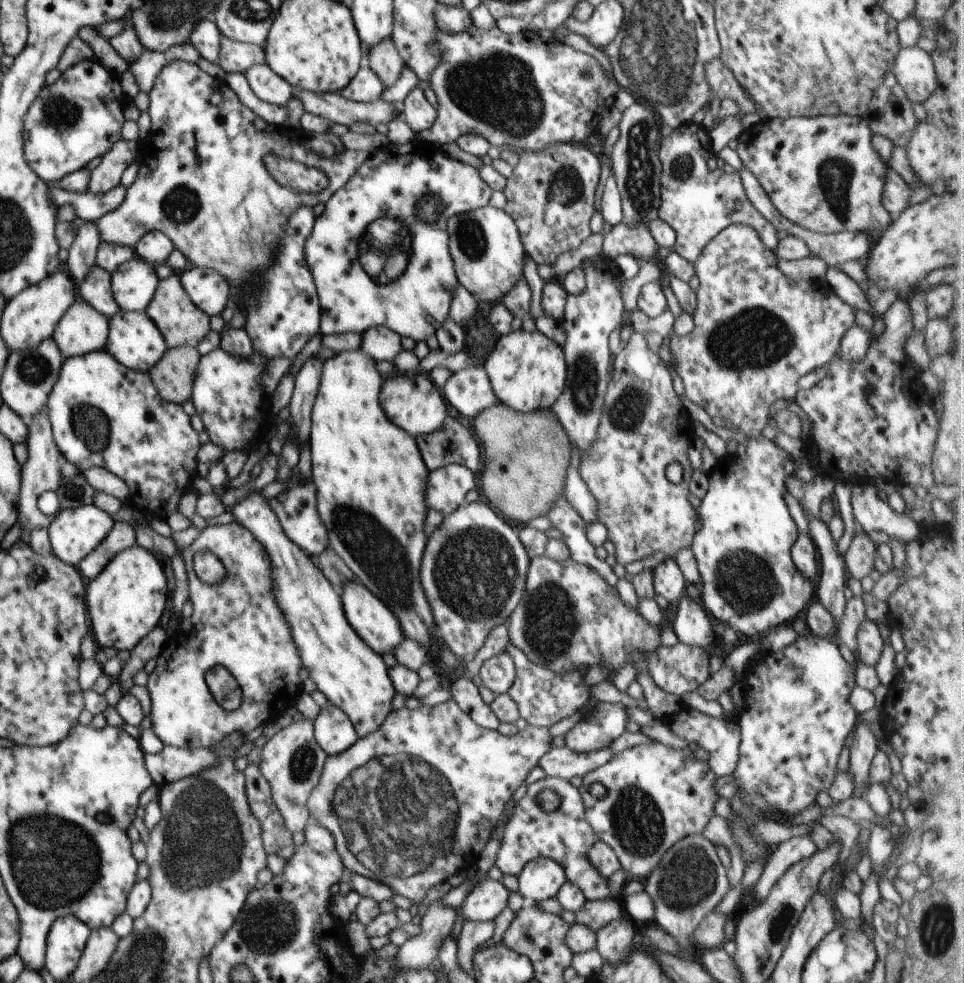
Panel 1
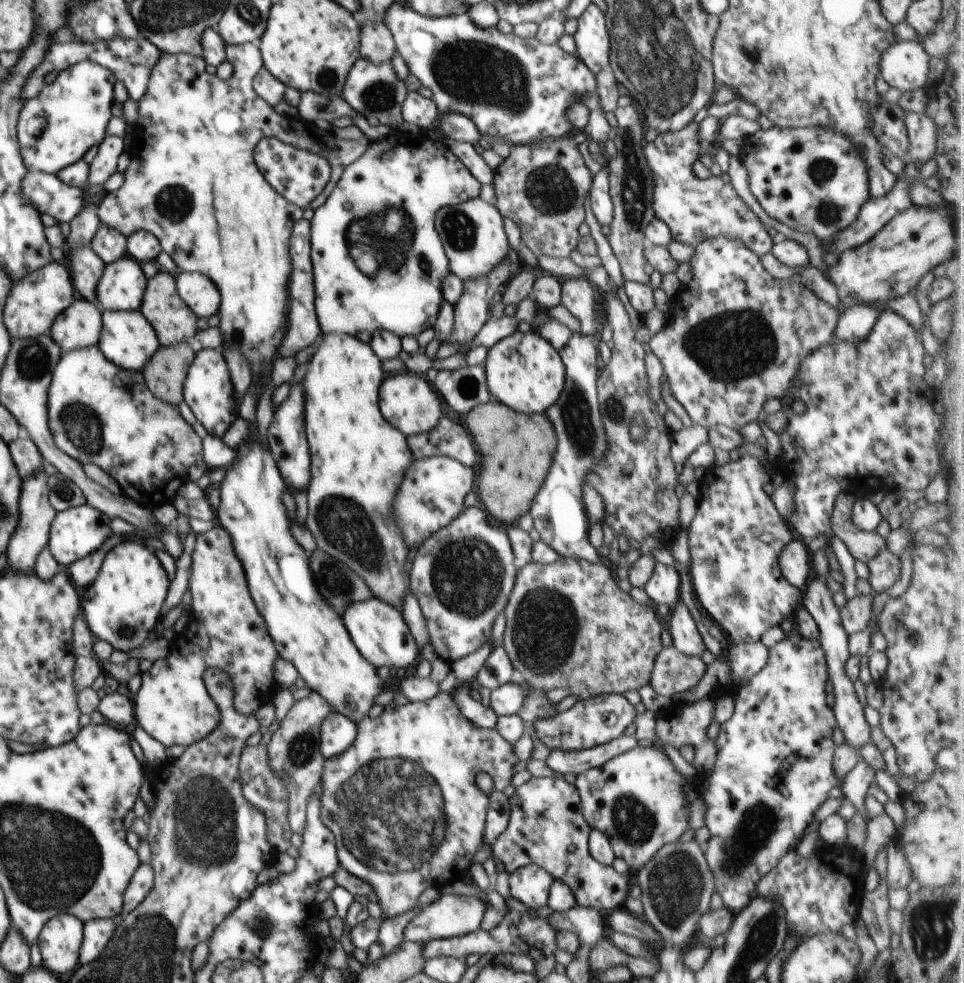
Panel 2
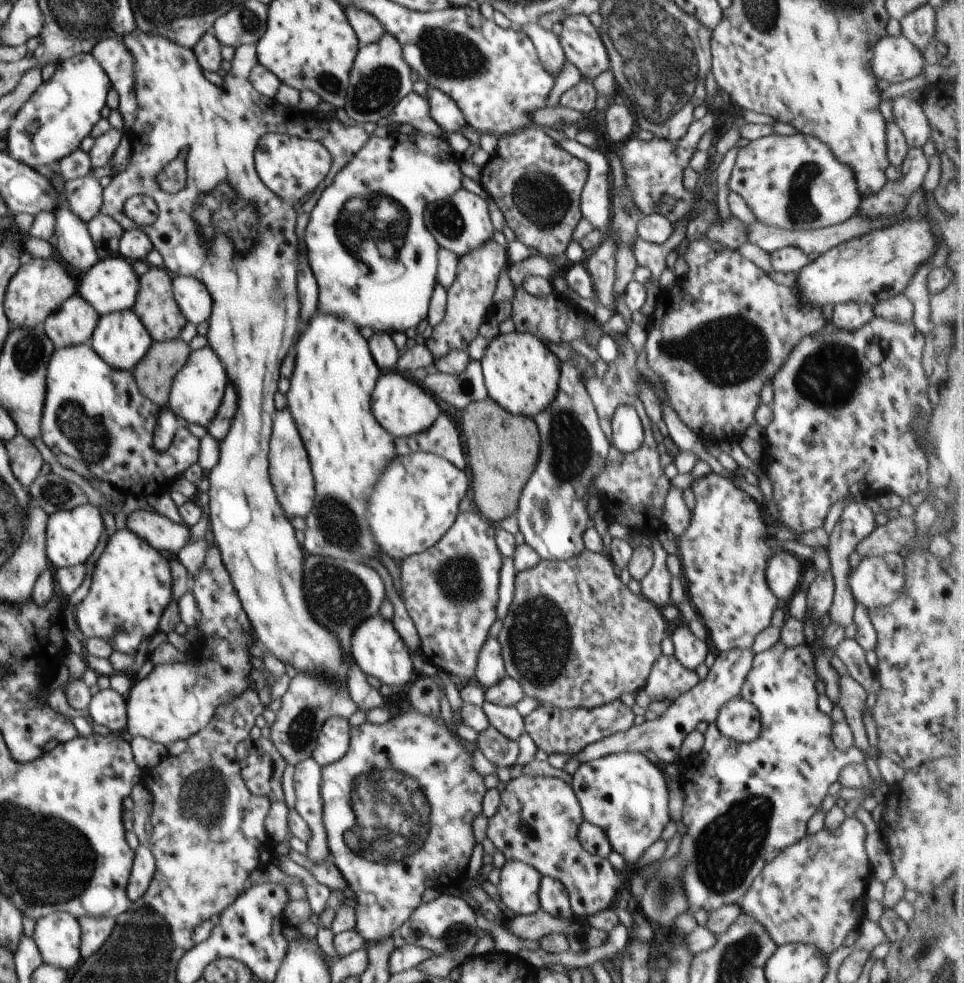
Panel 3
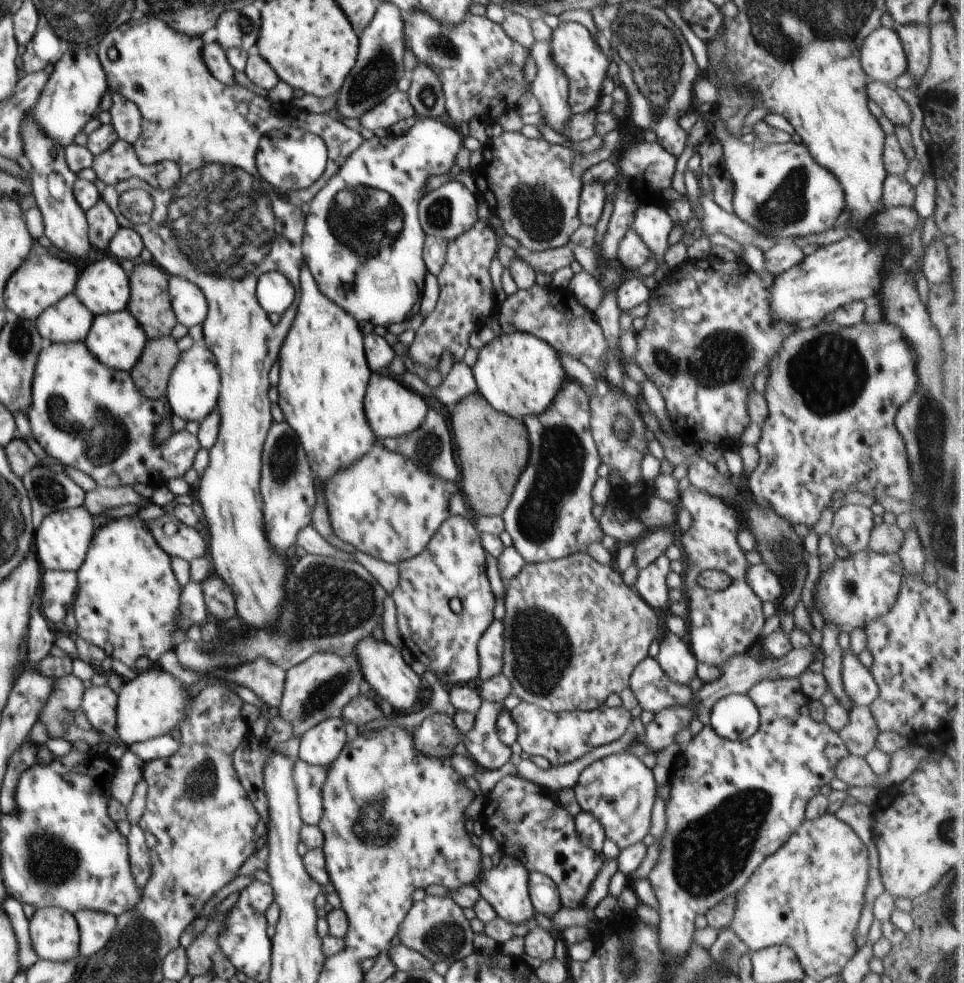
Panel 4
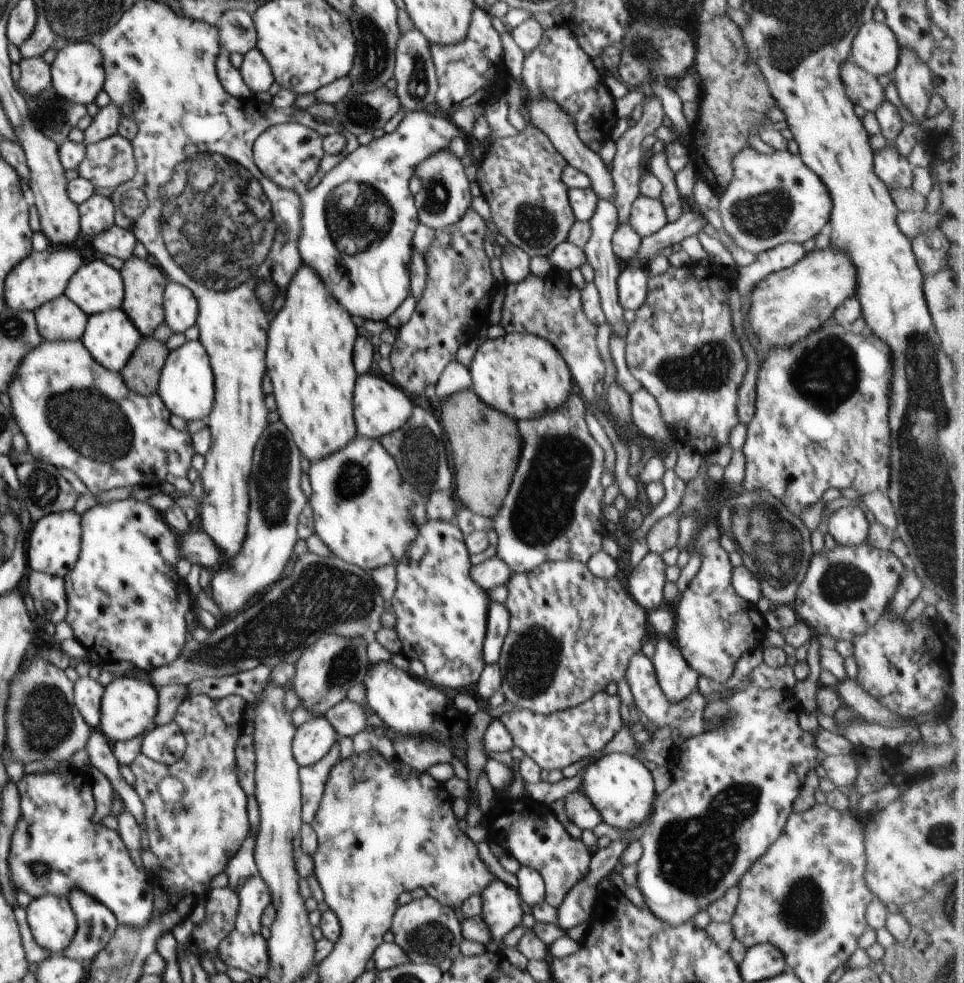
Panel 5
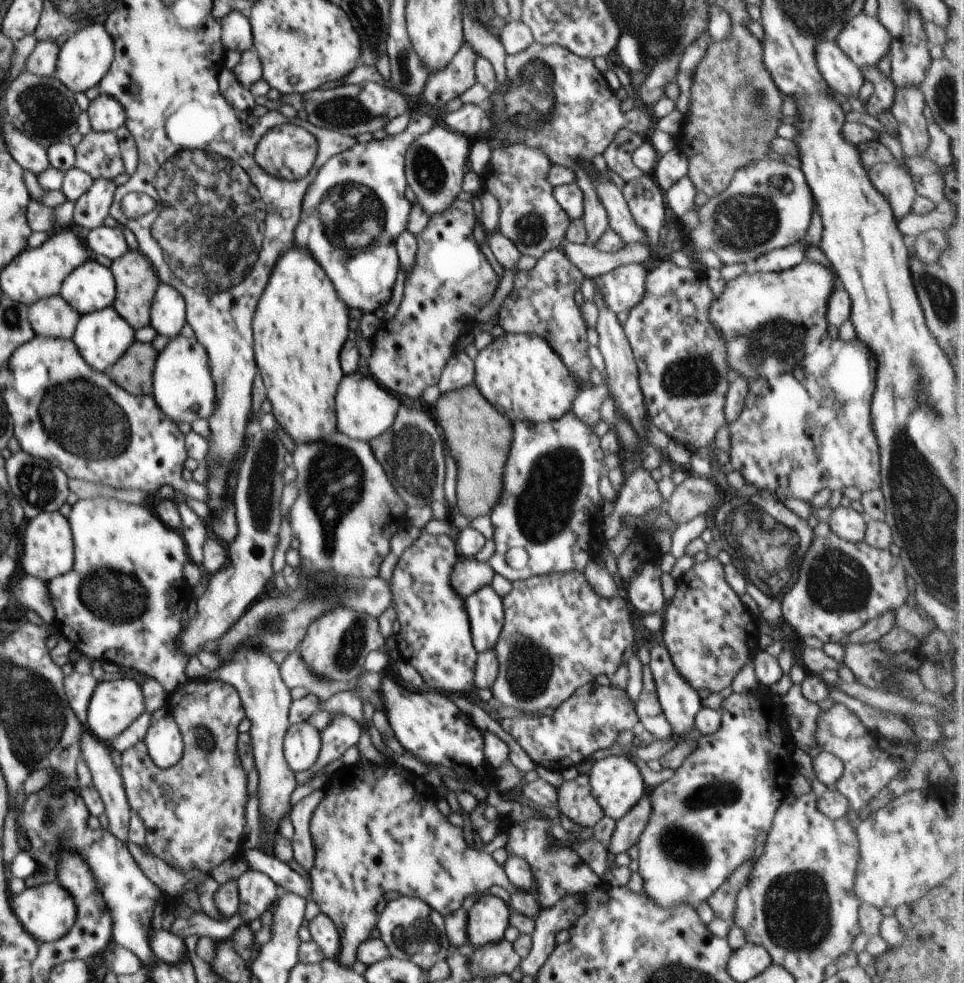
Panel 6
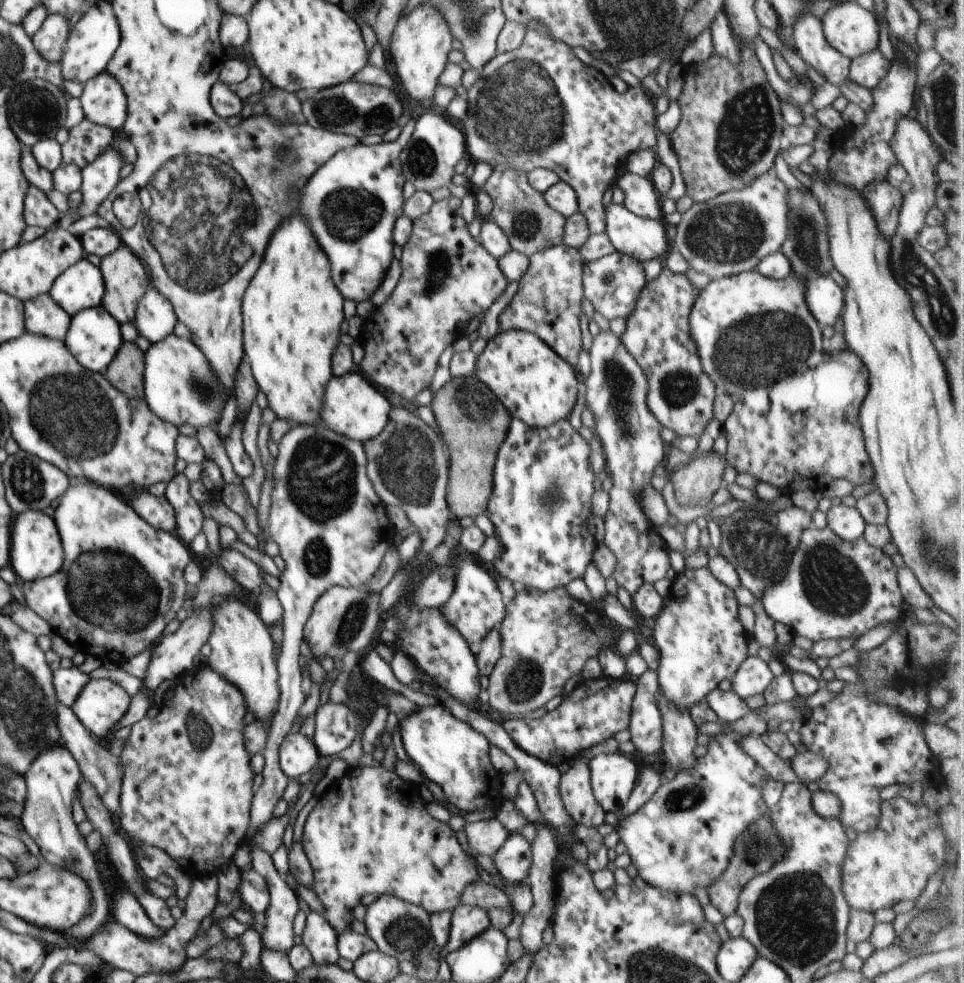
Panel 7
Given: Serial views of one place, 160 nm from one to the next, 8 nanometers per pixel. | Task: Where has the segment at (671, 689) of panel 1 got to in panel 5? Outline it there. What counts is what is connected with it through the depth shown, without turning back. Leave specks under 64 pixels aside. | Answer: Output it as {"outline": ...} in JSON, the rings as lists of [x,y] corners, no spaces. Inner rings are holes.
{"outline":[[[636,653],[632,656],[625,672],[625,679],[632,691],[638,710],[644,712],[648,720],[657,724],[659,728],[664,728],[664,726],[668,726],[671,730],[676,728],[676,730],[680,731],[680,735],[684,737],[693,737],[694,735],[702,734],[706,730],[705,721],[707,716],[704,715],[704,711],[707,702],[702,694],[697,690],[691,696],[686,697],[685,700],[671,703],[657,681],[653,662],[644,653]]]}

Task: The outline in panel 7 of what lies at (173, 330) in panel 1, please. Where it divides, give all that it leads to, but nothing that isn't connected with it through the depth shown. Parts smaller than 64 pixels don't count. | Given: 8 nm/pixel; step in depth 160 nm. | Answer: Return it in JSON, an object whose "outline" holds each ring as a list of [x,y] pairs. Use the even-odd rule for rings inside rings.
{"outline":[[[121,244],[112,254],[101,258],[99,267],[105,280],[105,293],[101,306],[119,323],[134,323],[138,303],[151,286],[146,266],[126,245]]]}

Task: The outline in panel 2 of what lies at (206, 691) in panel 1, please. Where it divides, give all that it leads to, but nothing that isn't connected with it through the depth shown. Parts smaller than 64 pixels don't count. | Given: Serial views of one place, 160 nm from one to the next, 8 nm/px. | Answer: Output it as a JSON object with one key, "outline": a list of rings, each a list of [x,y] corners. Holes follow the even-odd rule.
{"outline":[[[220,524],[197,536],[190,565],[189,591],[192,595],[190,612],[194,612],[194,616],[210,620],[210,626],[212,626],[210,640],[202,638],[200,642],[194,642],[184,636],[182,638],[177,636],[171,643],[168,656],[155,660],[150,670],[141,673],[142,682],[134,703],[136,725],[140,725],[165,747],[174,746],[174,744],[189,747],[208,736],[221,721],[221,712],[208,695],[203,681],[203,674],[207,668],[214,666],[228,674],[235,690],[234,706],[243,715],[255,714],[259,707],[272,702],[276,694],[275,688],[278,687],[274,680],[274,662],[278,660],[279,652],[274,646],[264,617],[259,613],[251,597],[246,573],[235,555],[232,537]]]}

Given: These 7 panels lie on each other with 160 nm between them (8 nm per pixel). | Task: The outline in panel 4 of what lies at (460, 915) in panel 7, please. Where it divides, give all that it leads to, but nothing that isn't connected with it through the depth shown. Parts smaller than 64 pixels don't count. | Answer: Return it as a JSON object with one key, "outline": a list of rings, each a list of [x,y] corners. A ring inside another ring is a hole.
{"outline":[[[503,855],[496,867],[490,870],[482,868],[475,886],[486,902],[494,908],[498,917],[505,921],[520,924],[533,921],[536,910],[529,895],[529,870],[514,857]]]}

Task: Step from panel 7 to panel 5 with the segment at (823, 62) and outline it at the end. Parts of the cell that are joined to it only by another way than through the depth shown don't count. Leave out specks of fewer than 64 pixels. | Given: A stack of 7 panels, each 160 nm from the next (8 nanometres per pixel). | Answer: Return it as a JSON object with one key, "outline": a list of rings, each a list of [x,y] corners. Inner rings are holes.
{"outline":[[[847,60],[840,69],[840,76],[845,84],[848,98],[856,104],[862,106],[870,113],[886,101],[885,88],[880,85],[877,77],[873,77],[851,60]]]}

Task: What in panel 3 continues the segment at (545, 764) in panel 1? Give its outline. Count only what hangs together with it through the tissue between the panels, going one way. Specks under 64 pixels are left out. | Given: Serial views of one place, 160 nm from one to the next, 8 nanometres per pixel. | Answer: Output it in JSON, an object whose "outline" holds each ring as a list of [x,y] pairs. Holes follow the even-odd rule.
{"outline":[[[734,648],[729,651],[716,653],[716,660],[710,667],[709,674],[705,680],[691,688],[688,692],[681,694],[675,702],[666,710],[663,716],[651,721],[645,721],[640,725],[632,725],[624,732],[614,733],[604,737],[598,742],[586,745],[574,756],[567,754],[551,754],[547,761],[564,770],[569,760],[578,759],[580,763],[587,763],[614,753],[633,752],[641,753],[653,750],[658,758],[666,763],[677,762],[680,747],[687,734],[690,734],[698,726],[699,722],[706,721],[709,724],[715,722],[720,709],[733,698],[739,696],[741,688],[753,665],[754,651],[751,648]]]}

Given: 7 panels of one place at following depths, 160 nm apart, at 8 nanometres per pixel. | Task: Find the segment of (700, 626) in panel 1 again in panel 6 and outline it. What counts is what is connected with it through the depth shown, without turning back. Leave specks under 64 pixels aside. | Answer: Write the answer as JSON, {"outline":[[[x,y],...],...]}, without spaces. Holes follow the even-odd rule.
{"outline":[[[655,646],[651,649],[649,667],[657,688],[658,700],[668,722],[672,725],[672,737],[682,736],[695,727],[695,716],[703,707],[697,690],[678,672],[673,665],[670,653],[664,646]]]}

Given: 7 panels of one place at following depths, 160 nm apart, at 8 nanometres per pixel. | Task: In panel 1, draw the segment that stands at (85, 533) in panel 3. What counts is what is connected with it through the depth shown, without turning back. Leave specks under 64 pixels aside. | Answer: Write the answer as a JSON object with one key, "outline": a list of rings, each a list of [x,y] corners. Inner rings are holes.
{"outline":[[[84,505],[75,509],[60,509],[49,524],[51,550],[56,557],[77,567],[107,536],[115,520],[96,505]]]}

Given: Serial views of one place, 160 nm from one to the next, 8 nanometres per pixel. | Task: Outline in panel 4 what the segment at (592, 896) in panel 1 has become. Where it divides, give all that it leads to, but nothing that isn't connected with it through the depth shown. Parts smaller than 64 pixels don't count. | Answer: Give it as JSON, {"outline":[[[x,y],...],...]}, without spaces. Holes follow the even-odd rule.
{"outline":[[[516,774],[507,776],[486,794],[481,816],[484,830],[499,841],[503,855],[514,857],[530,873],[538,871],[552,878],[559,890],[562,907],[582,907],[603,861],[595,850],[580,842],[575,817],[560,805],[557,792],[545,790]]]}

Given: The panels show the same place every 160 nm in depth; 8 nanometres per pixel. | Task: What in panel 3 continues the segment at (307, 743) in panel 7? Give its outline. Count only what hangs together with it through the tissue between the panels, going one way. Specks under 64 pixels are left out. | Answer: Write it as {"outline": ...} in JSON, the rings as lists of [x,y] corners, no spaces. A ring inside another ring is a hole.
{"outline":[[[330,717],[322,725],[312,756],[321,767],[340,760],[348,752],[351,727],[346,717]]]}

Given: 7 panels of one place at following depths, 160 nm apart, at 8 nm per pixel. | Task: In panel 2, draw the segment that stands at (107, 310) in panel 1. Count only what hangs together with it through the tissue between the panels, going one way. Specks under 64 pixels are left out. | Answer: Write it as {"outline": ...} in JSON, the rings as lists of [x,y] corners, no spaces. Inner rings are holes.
{"outline":[[[88,245],[86,247],[81,247],[80,249],[70,249],[69,251],[67,251],[67,248],[65,248],[65,250],[66,252],[68,252],[68,259],[70,259],[70,268],[72,268],[71,279],[73,280],[73,285],[74,285],[77,295],[84,299],[88,299],[91,303],[96,304],[97,302],[96,287],[98,286],[98,283],[100,282],[101,276],[104,272],[105,265],[106,265],[105,262]]]}

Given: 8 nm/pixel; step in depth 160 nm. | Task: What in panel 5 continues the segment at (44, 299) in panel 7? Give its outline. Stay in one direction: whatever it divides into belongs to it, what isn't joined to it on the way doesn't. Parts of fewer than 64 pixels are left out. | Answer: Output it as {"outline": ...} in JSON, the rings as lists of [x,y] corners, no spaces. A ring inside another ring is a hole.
{"outline":[[[65,294],[45,302],[35,311],[38,332],[44,341],[81,340],[88,315]]]}

